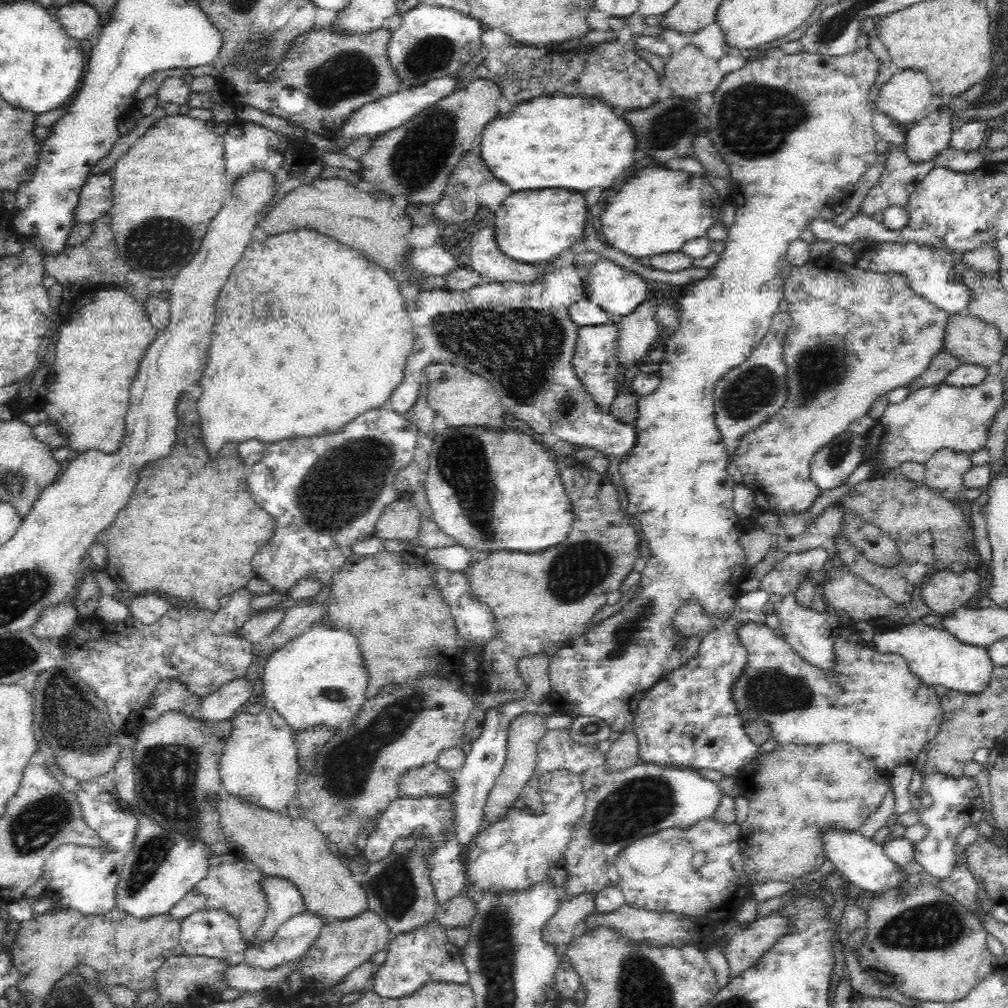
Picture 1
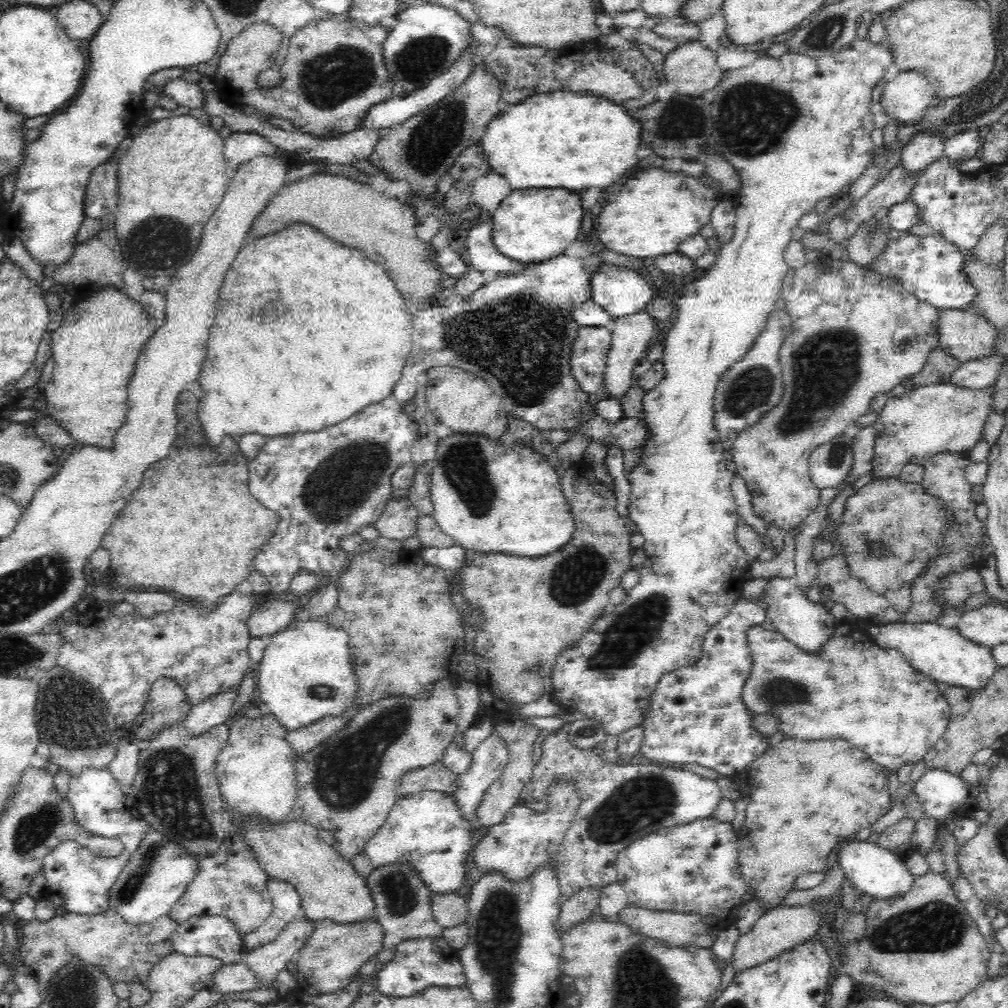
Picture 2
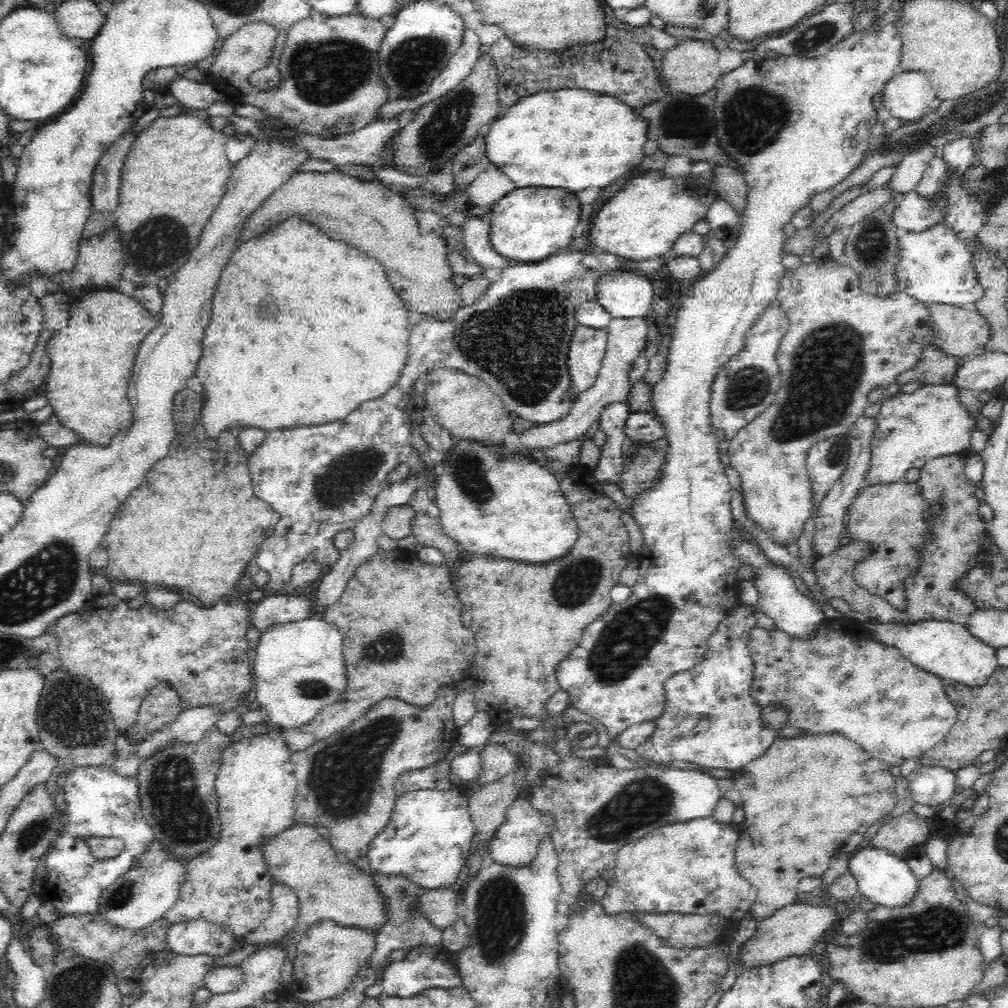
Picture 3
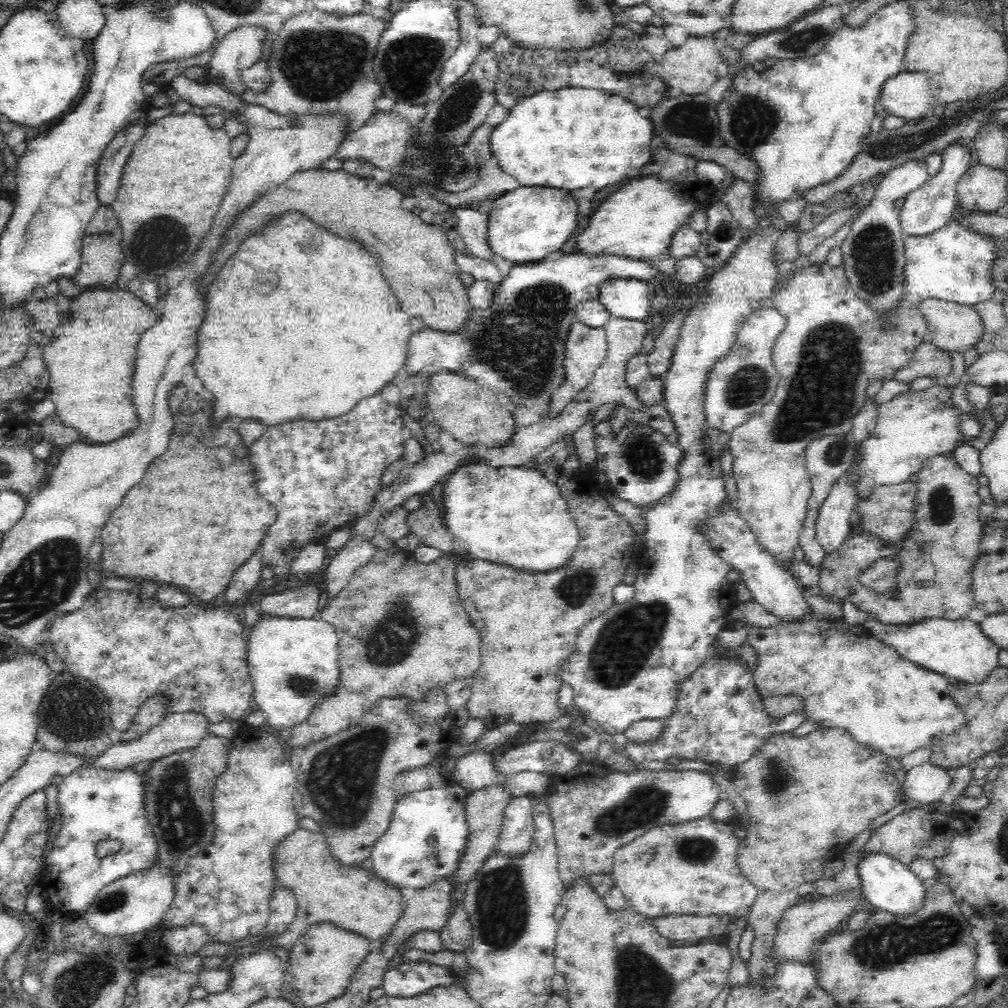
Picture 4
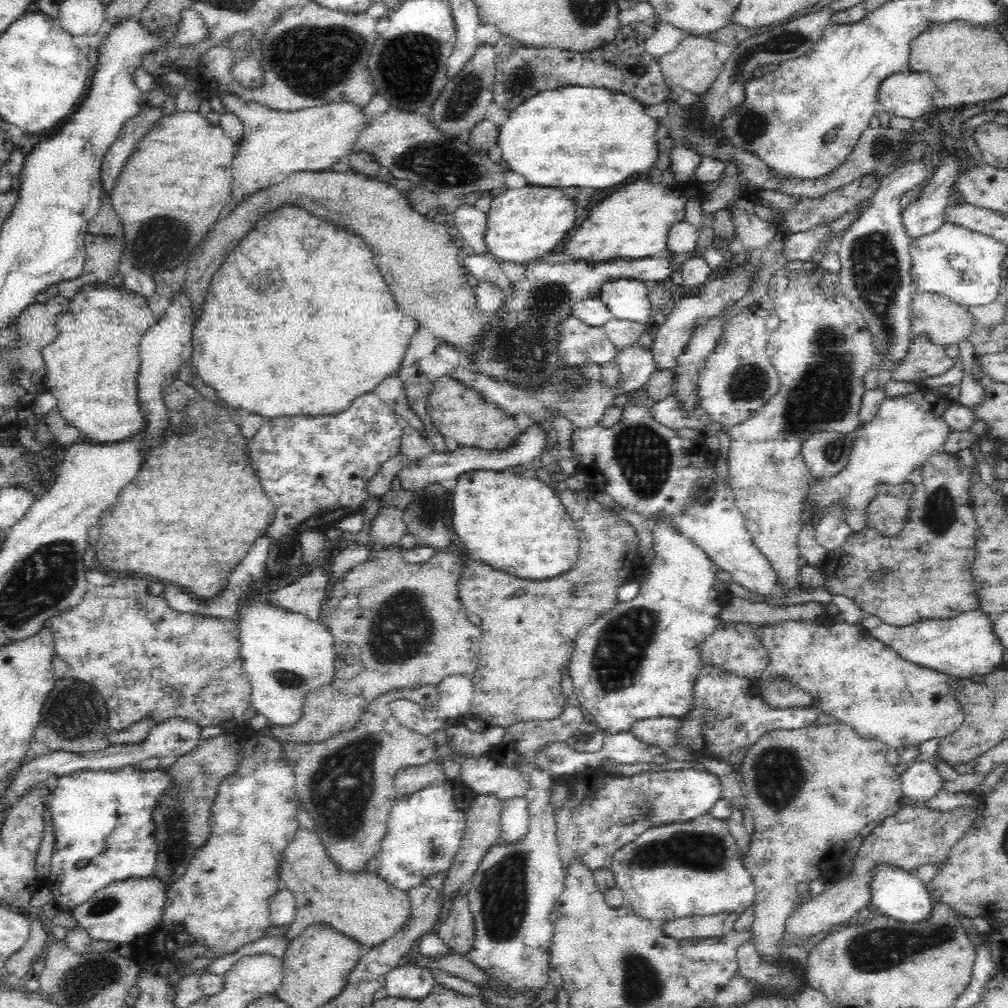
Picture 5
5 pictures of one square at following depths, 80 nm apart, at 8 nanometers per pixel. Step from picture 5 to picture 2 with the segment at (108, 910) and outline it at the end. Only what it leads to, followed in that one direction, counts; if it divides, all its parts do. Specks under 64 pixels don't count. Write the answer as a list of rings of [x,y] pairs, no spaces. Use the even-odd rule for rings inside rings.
[[[148,830],[138,850],[132,854],[128,865],[117,878],[117,882],[108,890],[106,911],[111,910],[126,925],[148,925],[165,916],[178,902],[186,890],[186,886],[194,880],[198,870],[198,858],[190,857],[169,840],[165,840],[153,830]]]

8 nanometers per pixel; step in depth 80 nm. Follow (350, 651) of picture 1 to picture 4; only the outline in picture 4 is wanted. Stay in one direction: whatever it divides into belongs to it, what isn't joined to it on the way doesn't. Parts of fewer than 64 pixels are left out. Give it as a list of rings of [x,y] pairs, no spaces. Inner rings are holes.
[[[260,614],[248,630],[245,642],[246,666],[253,682],[253,704],[266,716],[266,721],[275,730],[288,728],[304,722],[311,706],[320,698],[333,693],[339,678],[337,660],[338,637],[333,626],[318,618],[288,617],[288,615]]]

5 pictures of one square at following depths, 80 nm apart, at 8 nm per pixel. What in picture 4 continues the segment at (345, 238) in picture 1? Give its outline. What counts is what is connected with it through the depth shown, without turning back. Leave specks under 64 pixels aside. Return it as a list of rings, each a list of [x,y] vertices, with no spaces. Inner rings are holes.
[[[323,169],[306,170],[294,173],[291,178],[273,189],[266,191],[244,207],[225,228],[219,245],[211,252],[209,261],[201,275],[197,278],[197,293],[199,298],[205,298],[216,274],[224,263],[236,252],[244,239],[255,233],[265,222],[287,210],[298,210],[310,217],[312,221],[324,225],[336,235],[356,239],[373,257],[380,267],[381,273],[387,280],[392,294],[399,303],[399,309],[406,315],[418,316],[425,327],[440,334],[458,334],[466,330],[470,322],[470,314],[475,308],[470,303],[468,288],[460,280],[460,271],[456,264],[456,253],[450,245],[446,226],[425,223],[418,209],[405,210],[402,207],[404,196],[389,184],[380,184],[374,177],[360,178],[344,170],[330,171]]]

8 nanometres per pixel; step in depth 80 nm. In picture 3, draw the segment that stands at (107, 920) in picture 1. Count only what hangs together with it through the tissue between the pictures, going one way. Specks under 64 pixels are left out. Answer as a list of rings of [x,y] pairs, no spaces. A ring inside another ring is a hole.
[[[95,914],[88,916],[64,915],[60,916],[56,922],[34,928],[30,932],[31,958],[37,965],[47,968],[50,963],[56,961],[61,952],[73,949],[74,952],[84,957],[114,966],[114,972],[119,978],[138,980],[139,974],[153,962],[152,958],[156,956],[156,952],[166,950],[165,940],[169,928],[170,925],[164,921],[164,918],[155,921],[143,930],[128,931],[104,925]],[[52,935],[56,936],[57,947],[53,947],[50,943]]]

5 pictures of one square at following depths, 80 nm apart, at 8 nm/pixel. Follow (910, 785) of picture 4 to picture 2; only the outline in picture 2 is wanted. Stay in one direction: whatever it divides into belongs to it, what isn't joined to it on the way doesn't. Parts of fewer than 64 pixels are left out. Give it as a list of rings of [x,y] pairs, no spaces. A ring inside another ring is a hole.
[[[927,768],[924,774],[914,782],[912,790],[914,790],[918,802],[923,806],[924,816],[933,818],[937,823],[952,816],[956,807],[969,796],[972,797],[973,803],[976,802],[978,795],[977,784],[968,787],[958,775],[937,768]]]

